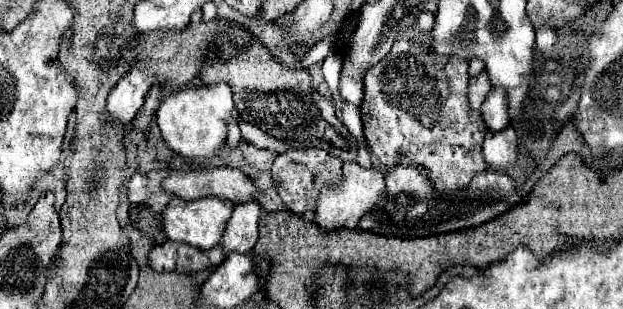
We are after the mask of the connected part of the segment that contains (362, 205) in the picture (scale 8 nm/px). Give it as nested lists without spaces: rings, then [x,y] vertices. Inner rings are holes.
[[[344,163],[344,179],[342,183],[336,185],[328,185],[320,191],[318,195],[318,205],[314,211],[314,221],[328,231],[336,231],[336,229],[356,229],[358,219],[368,213],[374,203],[378,201],[378,197],[382,197],[386,193],[386,185],[384,185],[384,175],[378,169],[364,169],[358,163]]]

